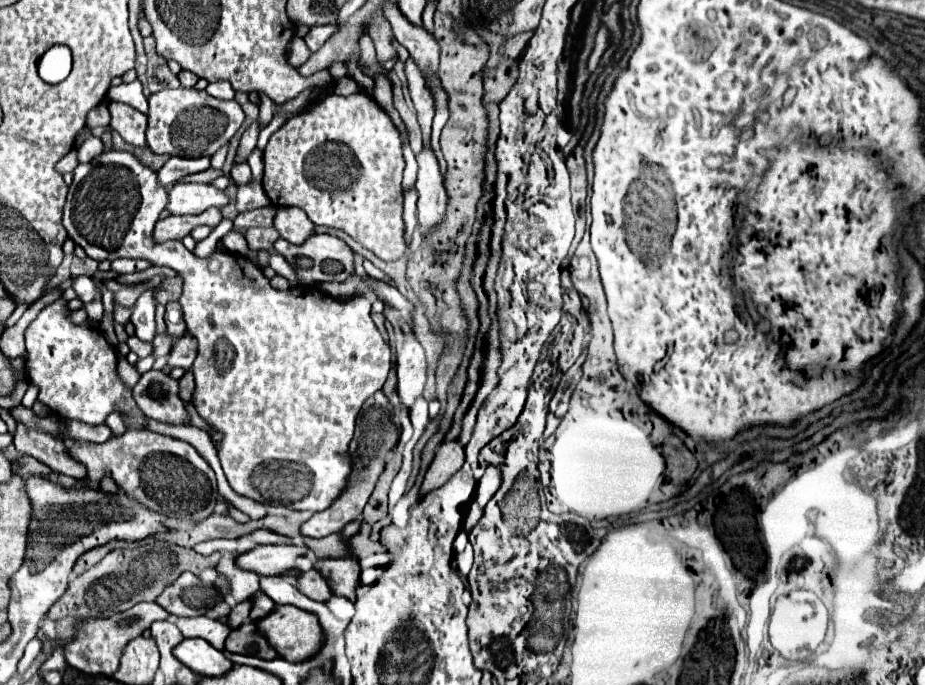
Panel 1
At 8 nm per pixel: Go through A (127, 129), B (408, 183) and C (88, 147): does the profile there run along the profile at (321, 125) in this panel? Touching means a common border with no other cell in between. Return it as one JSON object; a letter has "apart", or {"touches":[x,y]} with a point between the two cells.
{"A":"apart","B":{"touches":[403,168]},"C":"apart"}

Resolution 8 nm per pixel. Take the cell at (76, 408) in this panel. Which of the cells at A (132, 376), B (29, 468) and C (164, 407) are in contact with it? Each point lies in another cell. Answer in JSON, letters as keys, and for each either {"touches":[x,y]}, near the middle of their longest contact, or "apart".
{"A":{"touches":[120,377]},"B":"apart","C":{"touches":[137,405]}}

